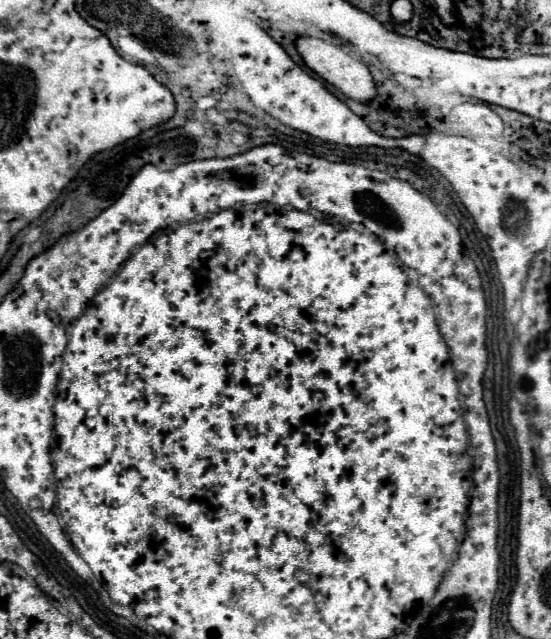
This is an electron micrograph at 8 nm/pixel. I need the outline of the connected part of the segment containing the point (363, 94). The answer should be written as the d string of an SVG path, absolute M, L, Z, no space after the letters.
M302 36L296 40L296 48L300 52L300 56L304 58L306 66L310 70L314 70L320 78L324 78L328 84L336 86L344 96L360 102L360 104L366 104L370 102L374 96L376 96L376 86L374 86L374 80L370 76L370 70L368 66L354 58L352 54L348 54L342 46L336 46L336 44L328 44L324 40L318 40L318 38L308 38L308 36Z

